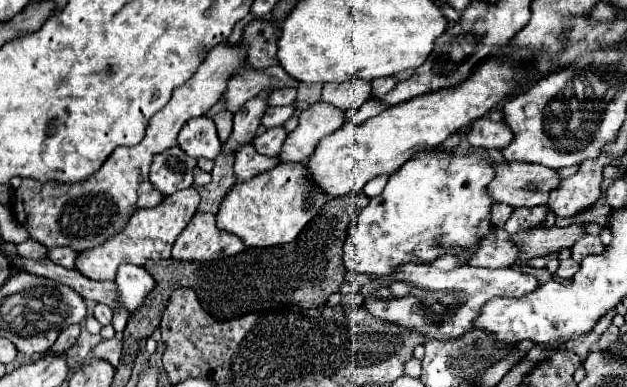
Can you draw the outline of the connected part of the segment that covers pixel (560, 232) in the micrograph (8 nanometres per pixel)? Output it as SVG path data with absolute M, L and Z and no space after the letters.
M544 225L534 227L528 233L514 235L514 241L520 245L520 261L528 261L532 257L544 257L548 253L558 253L562 247L572 247L586 229L582 225L570 225L570 227L552 227L546 229Z

